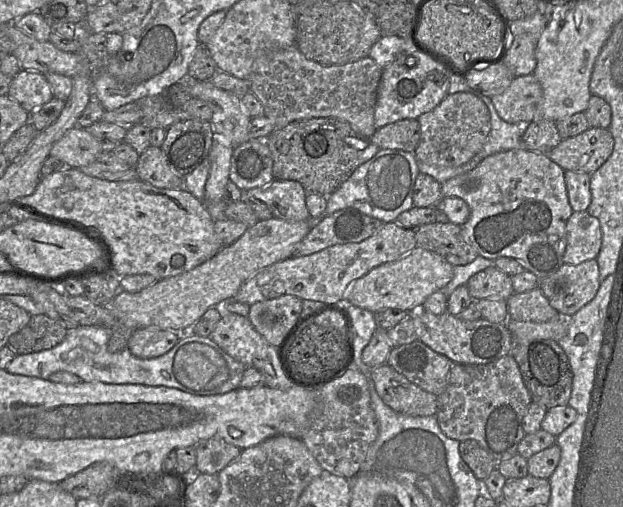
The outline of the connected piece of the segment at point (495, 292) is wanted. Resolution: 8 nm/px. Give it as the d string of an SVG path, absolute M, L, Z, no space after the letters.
M495 265L473 275L466 284L474 301L498 299L507 301L514 293L512 276Z

